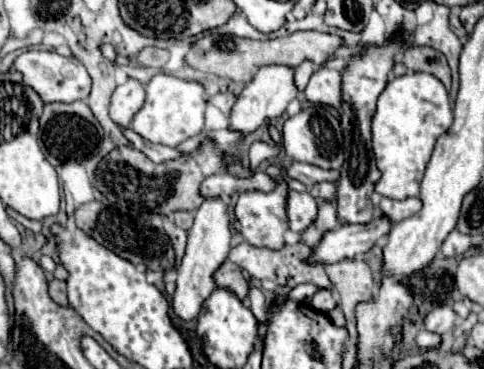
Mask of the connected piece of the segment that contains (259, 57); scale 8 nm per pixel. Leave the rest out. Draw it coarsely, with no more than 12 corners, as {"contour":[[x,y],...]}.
{"contour":[[211,32],[189,64],[249,84],[261,66],[321,66],[341,46],[335,34],[275,40]]}

